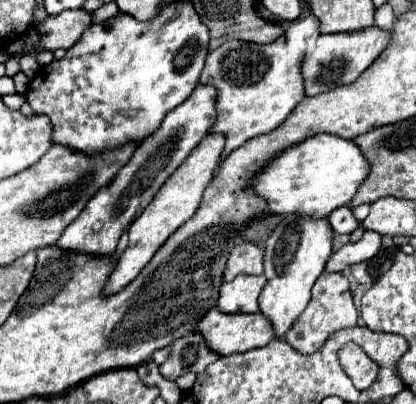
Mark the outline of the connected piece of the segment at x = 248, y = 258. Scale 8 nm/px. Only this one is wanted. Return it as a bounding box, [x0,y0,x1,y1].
[223,244,263,280]

